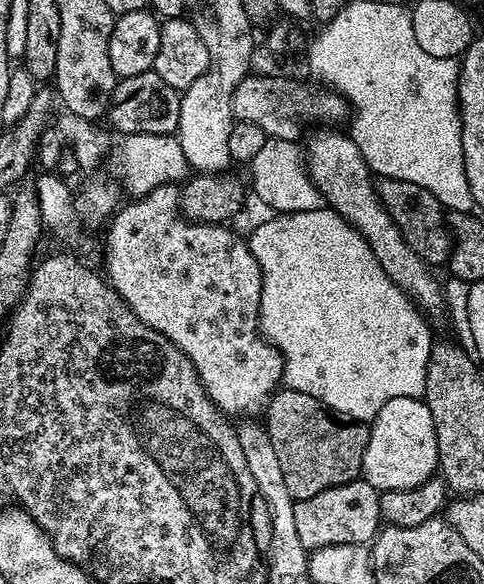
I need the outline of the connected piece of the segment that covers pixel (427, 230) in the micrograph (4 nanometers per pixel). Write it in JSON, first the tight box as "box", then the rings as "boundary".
{"box":[375,178,453,268],"boundary":[[[380,178],[375,184],[375,191],[389,217],[399,227],[403,239],[413,248],[424,263],[432,268],[446,264],[451,258],[453,236],[449,226],[445,208],[429,193],[429,189],[421,189],[421,185],[413,185],[413,181],[401,181],[400,179]]]}

